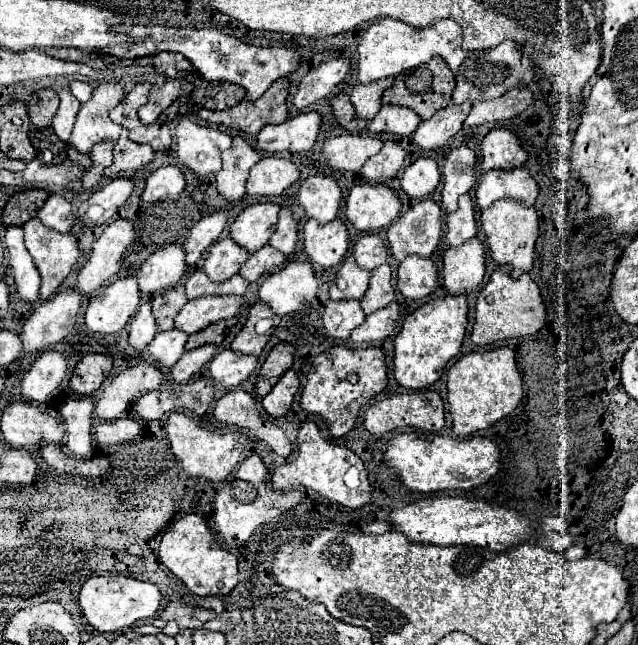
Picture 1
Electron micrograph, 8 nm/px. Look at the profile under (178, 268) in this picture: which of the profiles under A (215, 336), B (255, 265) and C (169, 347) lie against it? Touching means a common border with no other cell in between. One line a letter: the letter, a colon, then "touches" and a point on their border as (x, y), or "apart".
A: apart
B: apart
C: apart

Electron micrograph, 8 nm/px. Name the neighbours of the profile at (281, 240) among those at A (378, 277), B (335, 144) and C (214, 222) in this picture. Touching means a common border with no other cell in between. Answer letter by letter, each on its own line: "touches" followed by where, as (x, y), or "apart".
A: apart
B: apart
C: apart

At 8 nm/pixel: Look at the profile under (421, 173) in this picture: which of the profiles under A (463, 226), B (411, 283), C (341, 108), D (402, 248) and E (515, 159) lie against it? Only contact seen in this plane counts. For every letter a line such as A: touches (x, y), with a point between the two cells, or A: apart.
A: apart
B: apart
C: apart
D: touches (421, 199)
E: apart

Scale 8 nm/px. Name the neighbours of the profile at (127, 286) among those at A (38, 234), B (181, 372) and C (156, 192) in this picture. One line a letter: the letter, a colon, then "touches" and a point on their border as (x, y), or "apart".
A: apart
B: apart
C: apart

